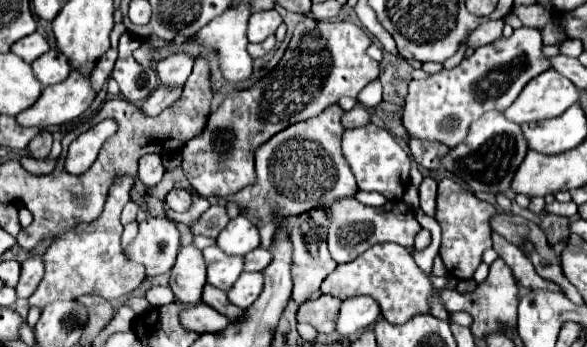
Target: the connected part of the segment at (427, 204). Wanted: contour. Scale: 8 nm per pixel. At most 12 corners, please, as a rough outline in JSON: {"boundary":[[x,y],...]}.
{"boundary":[[423,178],[419,186],[421,210],[435,218],[437,182]]}

